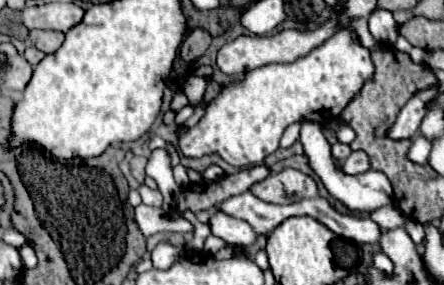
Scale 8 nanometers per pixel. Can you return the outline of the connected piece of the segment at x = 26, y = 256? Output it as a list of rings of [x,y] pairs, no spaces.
[[[23,245],[19,247],[19,255],[21,255],[21,261],[27,269],[33,269],[37,265],[37,257],[35,257],[35,251],[31,245]]]

